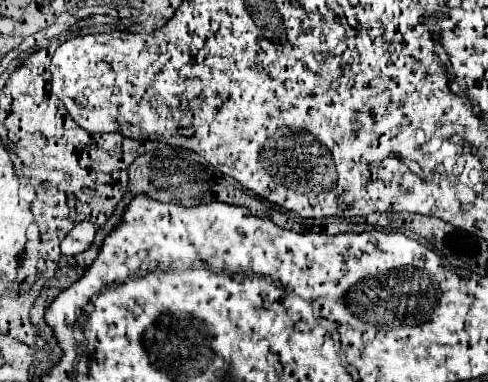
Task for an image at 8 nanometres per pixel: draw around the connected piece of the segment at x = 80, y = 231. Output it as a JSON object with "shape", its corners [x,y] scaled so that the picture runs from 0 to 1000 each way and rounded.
{"shape":[[[160,581],[143,607],[139,618],[127,628],[123,649],[127,649],[127,665],[135,670],[156,670],[164,660],[172,660],[189,628],[193,628],[193,613],[197,613],[197,597],[189,581]]]}

